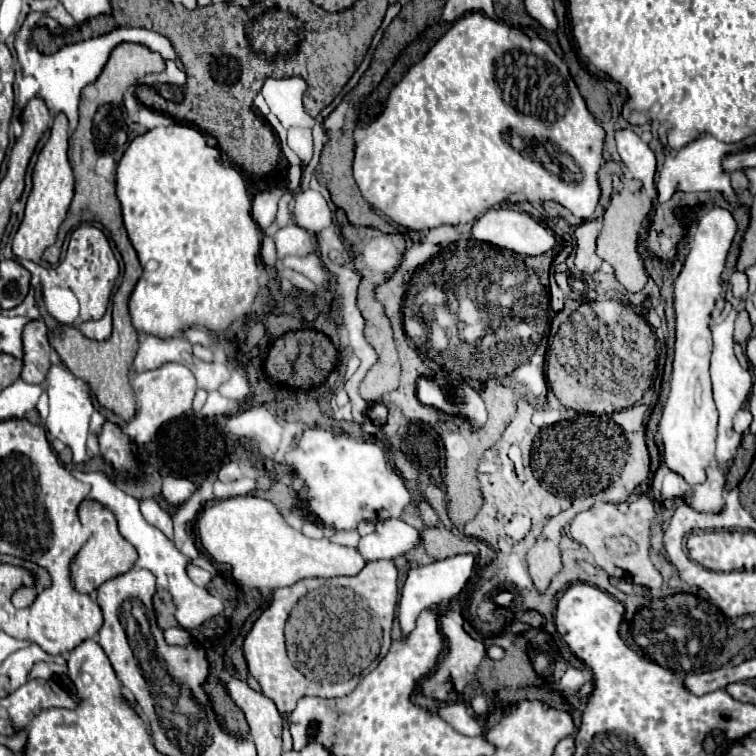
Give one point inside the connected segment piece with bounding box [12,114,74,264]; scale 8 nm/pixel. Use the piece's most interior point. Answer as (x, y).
(52, 182)

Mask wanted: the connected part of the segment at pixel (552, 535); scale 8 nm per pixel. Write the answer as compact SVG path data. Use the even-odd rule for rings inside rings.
M596 496L584 498L574 498L572 507L568 510L550 518L548 524L544 526L540 538L536 544L528 550L528 572L530 578L536 586L538 592L544 592L550 584L550 580L562 570L562 560L560 560L560 534L564 524L570 523L573 518L580 512L586 511L595 503Z

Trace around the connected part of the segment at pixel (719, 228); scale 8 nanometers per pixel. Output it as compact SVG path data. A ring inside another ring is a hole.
M722 208L708 210L698 220L698 226L692 232L690 252L686 256L682 272L674 282L676 284L674 372L658 432L662 434L666 466L678 476L682 476L690 486L696 486L706 480L706 468L714 460L718 412L712 400L712 386L708 372L710 352L712 352L712 334L708 322L710 322L710 312L714 310L716 296L722 292L720 274L724 270L726 254L730 250L734 234L736 234L736 222L728 210Z

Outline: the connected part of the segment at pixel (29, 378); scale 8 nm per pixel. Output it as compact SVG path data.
M30 320L22 332L22 372L20 378L30 384L40 384L50 368L48 364L48 330L42 320Z

